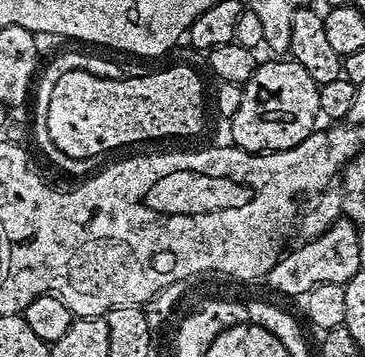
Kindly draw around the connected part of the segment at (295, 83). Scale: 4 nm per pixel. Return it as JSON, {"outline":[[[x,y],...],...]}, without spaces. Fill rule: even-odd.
{"outline":[[[267,58],[256,67],[254,74],[243,85],[243,97],[241,106],[237,106],[237,114],[230,117],[231,140],[230,143],[236,148],[243,148],[247,152],[284,152],[293,146],[297,146],[309,134],[316,131],[315,119],[320,119],[319,110],[319,85],[309,78],[305,66],[290,58]]]}

